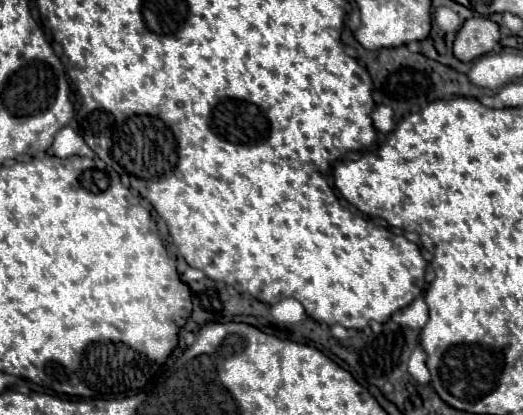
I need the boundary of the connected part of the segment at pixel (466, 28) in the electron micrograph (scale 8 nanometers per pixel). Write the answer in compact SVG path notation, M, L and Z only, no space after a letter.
M471 17L463 23L463 27L457 33L457 39L453 43L453 55L459 61L469 63L469 61L493 51L497 41L499 41L497 23L493 23L491 19L485 19L485 17Z

